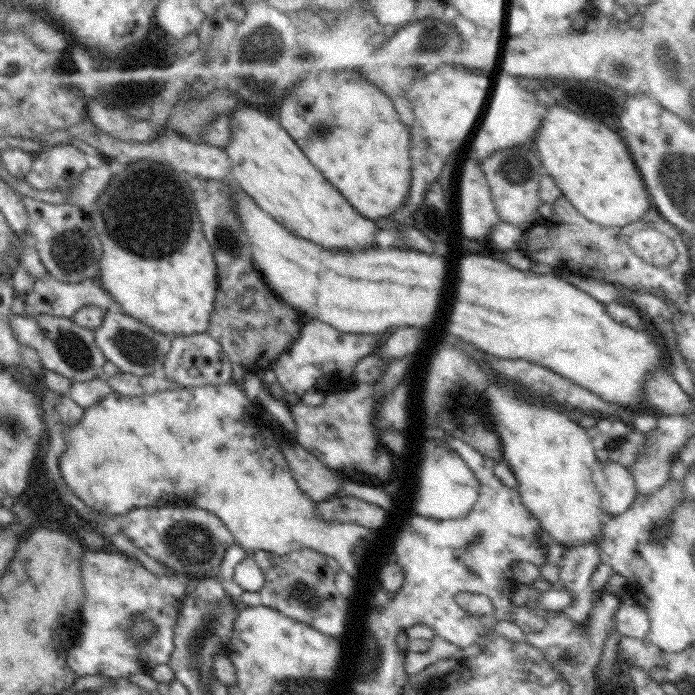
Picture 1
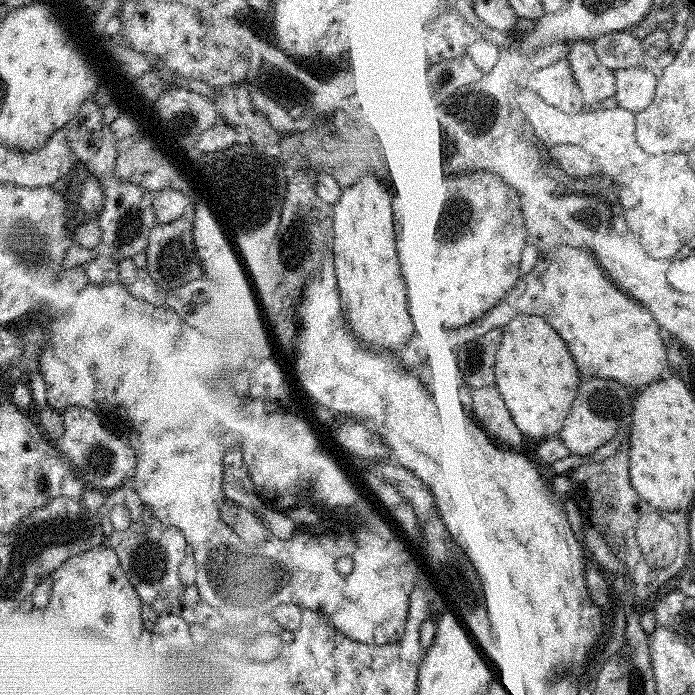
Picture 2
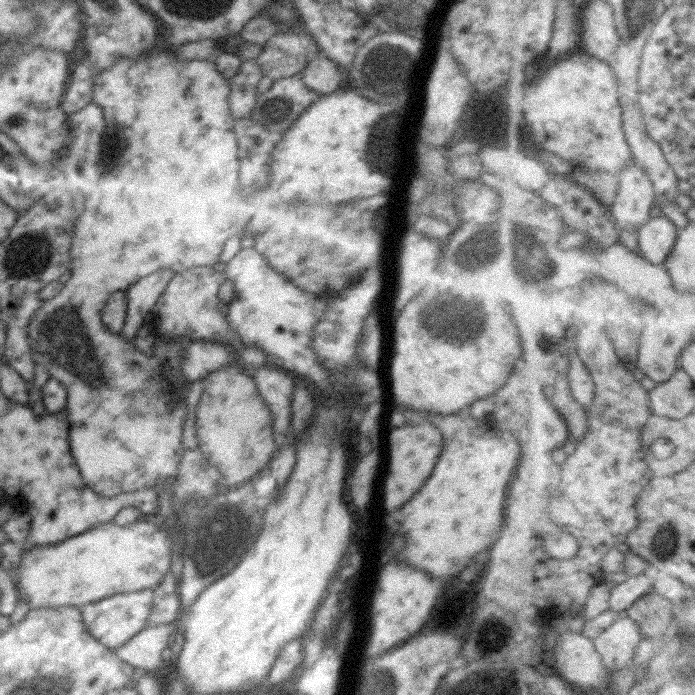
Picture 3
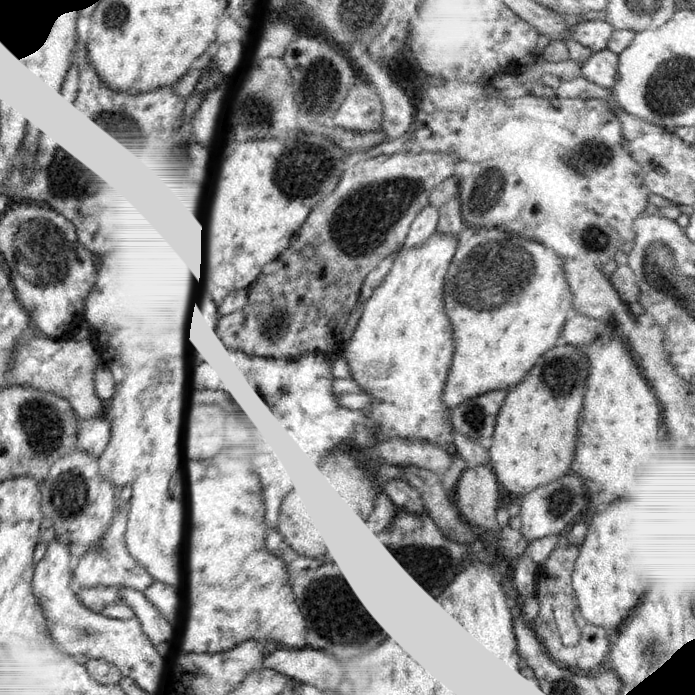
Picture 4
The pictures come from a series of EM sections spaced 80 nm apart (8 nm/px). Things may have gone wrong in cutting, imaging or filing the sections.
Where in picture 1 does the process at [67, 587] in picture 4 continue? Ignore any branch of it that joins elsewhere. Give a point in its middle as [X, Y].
[443, 558]

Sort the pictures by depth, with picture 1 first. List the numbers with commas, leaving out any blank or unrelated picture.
1, 2, 3, 4

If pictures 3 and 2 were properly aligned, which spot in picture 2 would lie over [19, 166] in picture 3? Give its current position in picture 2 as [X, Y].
[79, 505]

